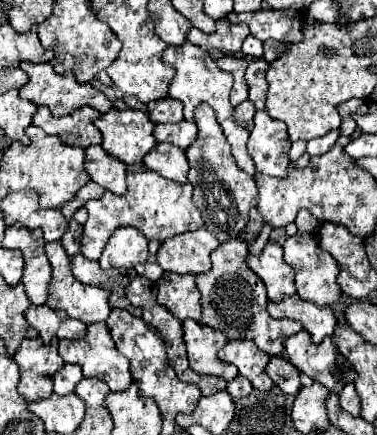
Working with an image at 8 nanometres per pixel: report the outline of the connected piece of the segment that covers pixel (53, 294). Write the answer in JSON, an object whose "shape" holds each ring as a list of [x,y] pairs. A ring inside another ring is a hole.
{"shape":[[[49,242],[45,244],[45,252],[47,252],[47,258],[51,262],[51,268],[53,268],[53,276],[51,276],[51,282],[49,282],[49,296],[47,296],[47,306],[53,308],[53,310],[63,310],[67,312],[71,318],[77,318],[85,324],[93,324],[93,322],[105,322],[109,312],[111,312],[111,306],[109,306],[109,292],[103,290],[103,288],[97,288],[97,286],[91,286],[91,284],[83,284],[79,282],[73,272],[71,272],[71,260],[67,256],[67,252],[63,250],[61,242]]]}

